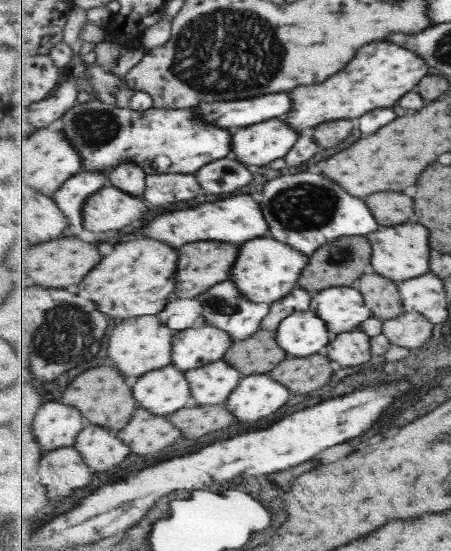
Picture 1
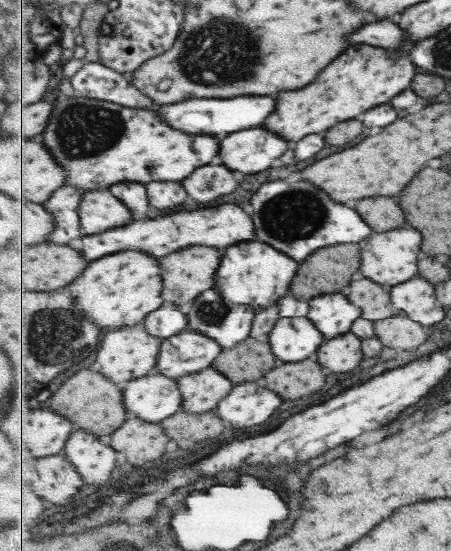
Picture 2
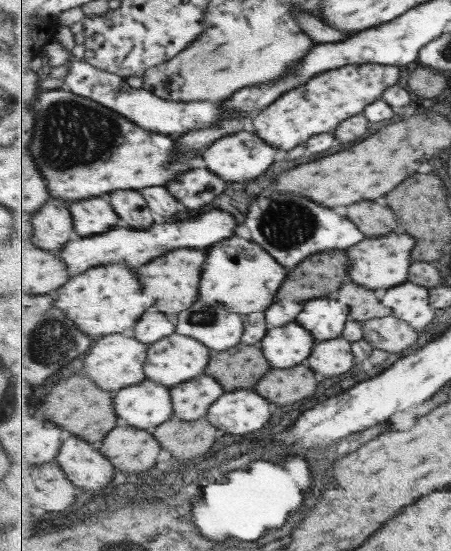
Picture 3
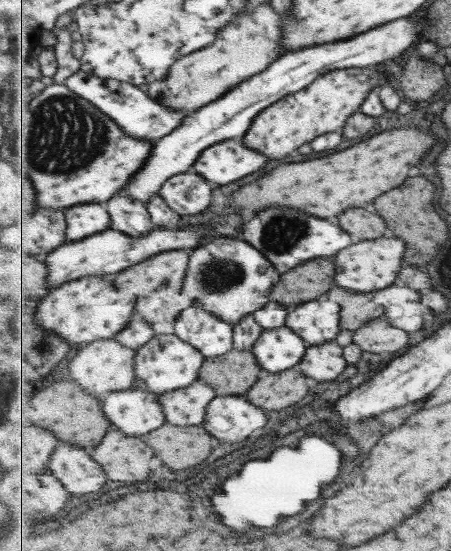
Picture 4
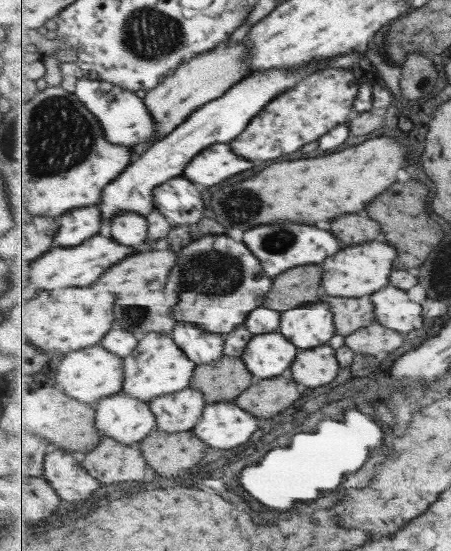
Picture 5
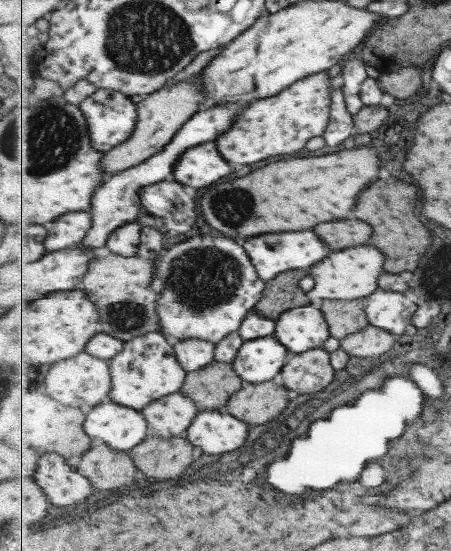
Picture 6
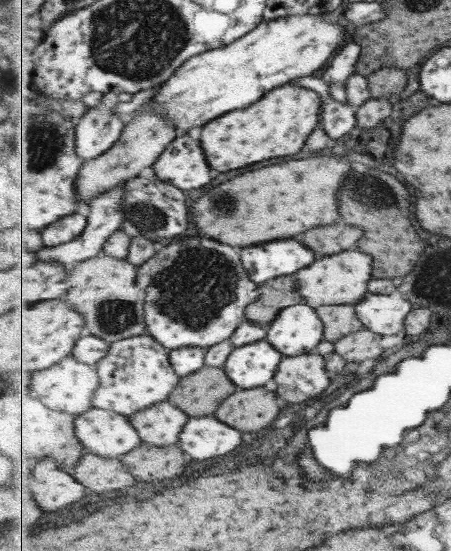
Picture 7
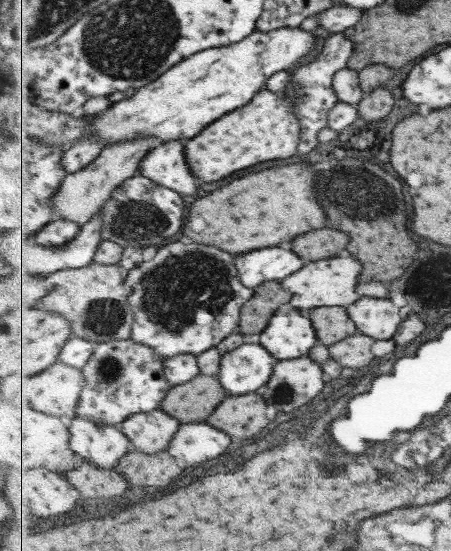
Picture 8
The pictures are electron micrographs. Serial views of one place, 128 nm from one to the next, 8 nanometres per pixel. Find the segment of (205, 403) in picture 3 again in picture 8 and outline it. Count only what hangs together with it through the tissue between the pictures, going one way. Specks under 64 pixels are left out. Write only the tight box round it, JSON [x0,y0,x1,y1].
[121,408,182,454]

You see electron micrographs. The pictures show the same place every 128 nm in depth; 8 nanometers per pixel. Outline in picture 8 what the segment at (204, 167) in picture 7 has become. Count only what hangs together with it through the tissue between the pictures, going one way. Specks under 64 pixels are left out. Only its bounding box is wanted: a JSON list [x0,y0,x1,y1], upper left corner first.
[140,140,197,196]

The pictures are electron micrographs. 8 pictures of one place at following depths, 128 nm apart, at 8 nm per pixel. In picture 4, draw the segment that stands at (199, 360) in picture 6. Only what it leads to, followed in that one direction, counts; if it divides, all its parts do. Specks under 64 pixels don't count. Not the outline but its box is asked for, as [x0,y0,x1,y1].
[174,304,235,359]

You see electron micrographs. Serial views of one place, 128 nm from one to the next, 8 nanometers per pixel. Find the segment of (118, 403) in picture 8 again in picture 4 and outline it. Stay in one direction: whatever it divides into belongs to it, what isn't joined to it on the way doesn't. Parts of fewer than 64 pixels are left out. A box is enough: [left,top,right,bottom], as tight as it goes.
[135,333,207,395]

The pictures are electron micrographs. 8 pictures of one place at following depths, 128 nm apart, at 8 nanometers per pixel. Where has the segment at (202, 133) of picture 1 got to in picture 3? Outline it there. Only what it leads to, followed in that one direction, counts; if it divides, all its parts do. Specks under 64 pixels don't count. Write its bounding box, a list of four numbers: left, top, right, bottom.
[27,87,202,200]

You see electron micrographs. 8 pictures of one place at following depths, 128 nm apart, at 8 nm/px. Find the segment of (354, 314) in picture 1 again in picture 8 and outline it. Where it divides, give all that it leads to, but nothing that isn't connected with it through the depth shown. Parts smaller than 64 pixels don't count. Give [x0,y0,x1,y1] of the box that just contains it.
[256,306,319,361]

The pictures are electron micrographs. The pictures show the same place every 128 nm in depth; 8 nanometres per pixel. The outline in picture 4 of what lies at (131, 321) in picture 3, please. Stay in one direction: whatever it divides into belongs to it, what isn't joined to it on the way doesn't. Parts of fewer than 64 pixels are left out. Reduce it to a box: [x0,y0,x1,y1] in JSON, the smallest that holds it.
[38,276,133,347]

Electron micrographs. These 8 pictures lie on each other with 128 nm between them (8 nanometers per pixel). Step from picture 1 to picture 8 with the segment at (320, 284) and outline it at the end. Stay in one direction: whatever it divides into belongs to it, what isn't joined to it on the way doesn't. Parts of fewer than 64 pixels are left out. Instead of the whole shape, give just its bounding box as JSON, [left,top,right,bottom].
[239,281,294,339]

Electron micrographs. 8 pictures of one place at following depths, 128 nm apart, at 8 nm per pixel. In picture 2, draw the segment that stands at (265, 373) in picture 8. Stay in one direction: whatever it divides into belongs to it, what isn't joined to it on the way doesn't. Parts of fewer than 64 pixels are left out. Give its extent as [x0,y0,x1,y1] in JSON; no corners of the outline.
[268,316,326,363]

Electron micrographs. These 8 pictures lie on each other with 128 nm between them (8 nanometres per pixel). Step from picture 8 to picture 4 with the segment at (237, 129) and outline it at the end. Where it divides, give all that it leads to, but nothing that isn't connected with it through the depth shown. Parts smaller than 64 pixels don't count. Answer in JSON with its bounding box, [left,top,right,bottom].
[241,66,389,158]

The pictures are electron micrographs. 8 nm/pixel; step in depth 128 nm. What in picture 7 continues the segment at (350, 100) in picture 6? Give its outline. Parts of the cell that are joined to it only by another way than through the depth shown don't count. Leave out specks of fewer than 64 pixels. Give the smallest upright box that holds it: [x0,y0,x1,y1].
[321,42,361,103]

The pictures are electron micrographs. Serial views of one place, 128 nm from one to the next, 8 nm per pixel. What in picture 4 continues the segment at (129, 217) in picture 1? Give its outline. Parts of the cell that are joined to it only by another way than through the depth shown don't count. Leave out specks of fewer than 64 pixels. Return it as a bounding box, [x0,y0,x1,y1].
[64,203,112,241]

